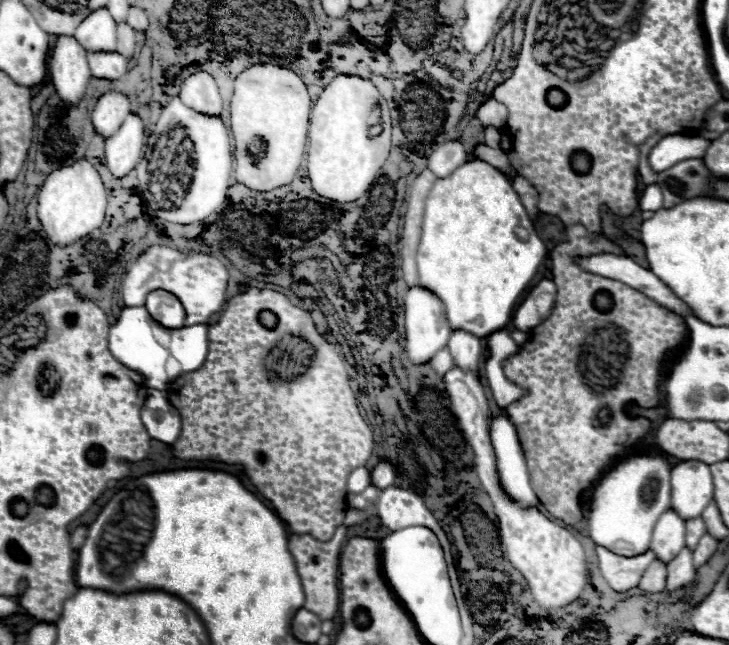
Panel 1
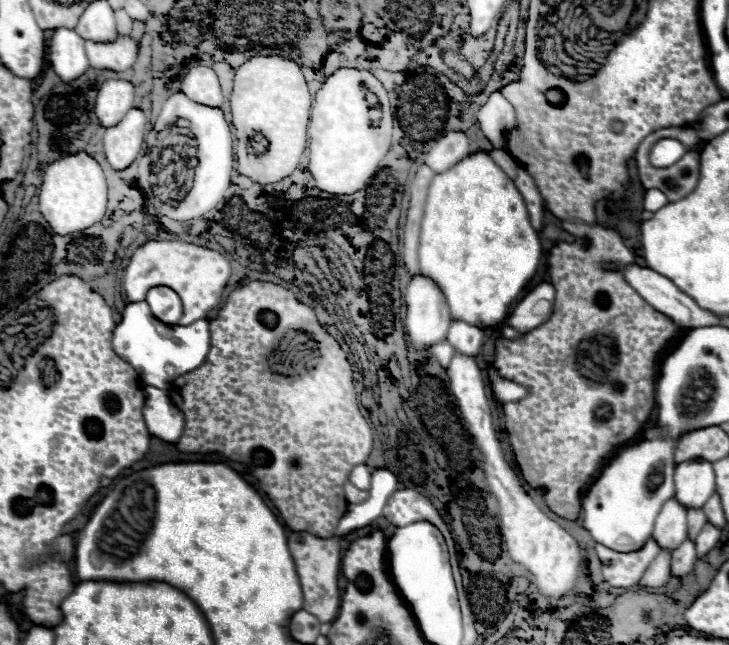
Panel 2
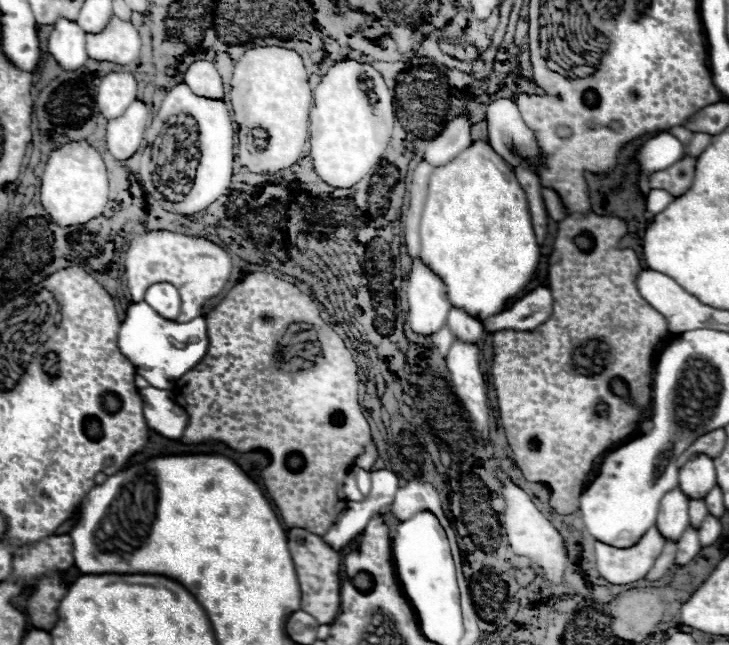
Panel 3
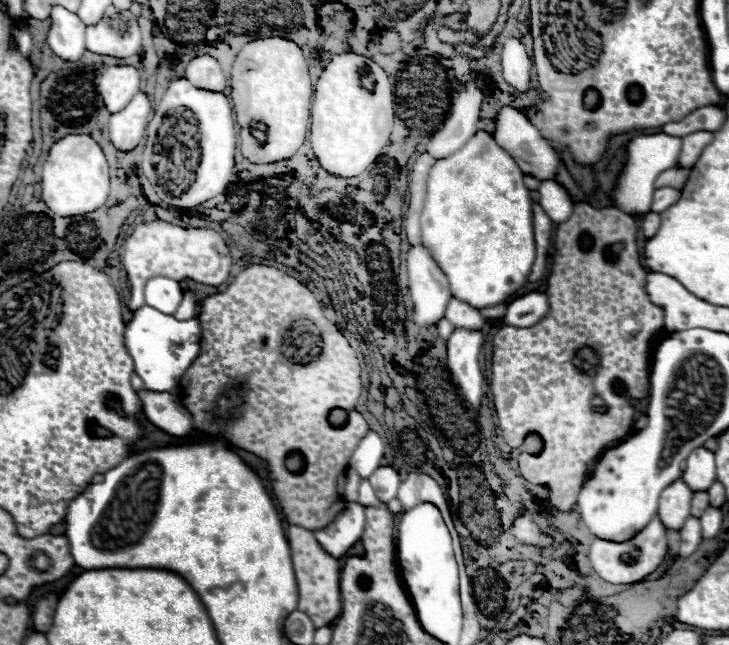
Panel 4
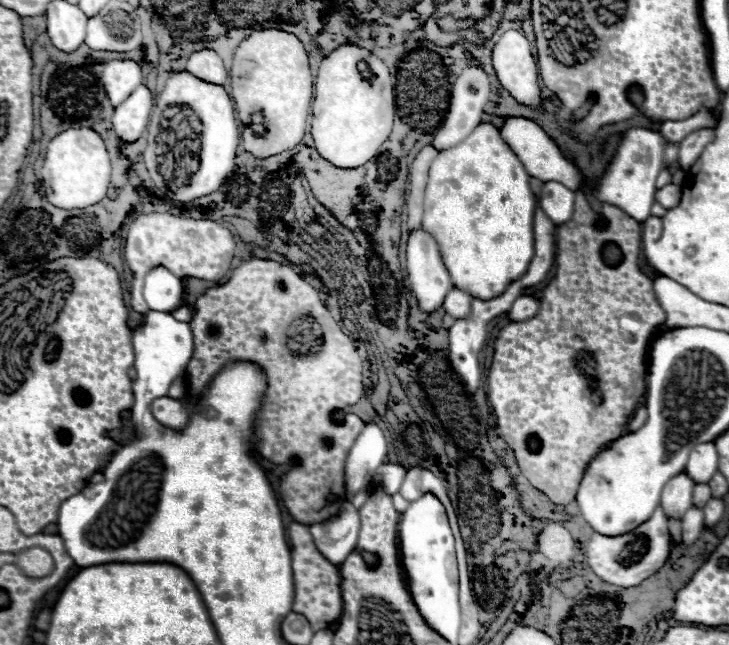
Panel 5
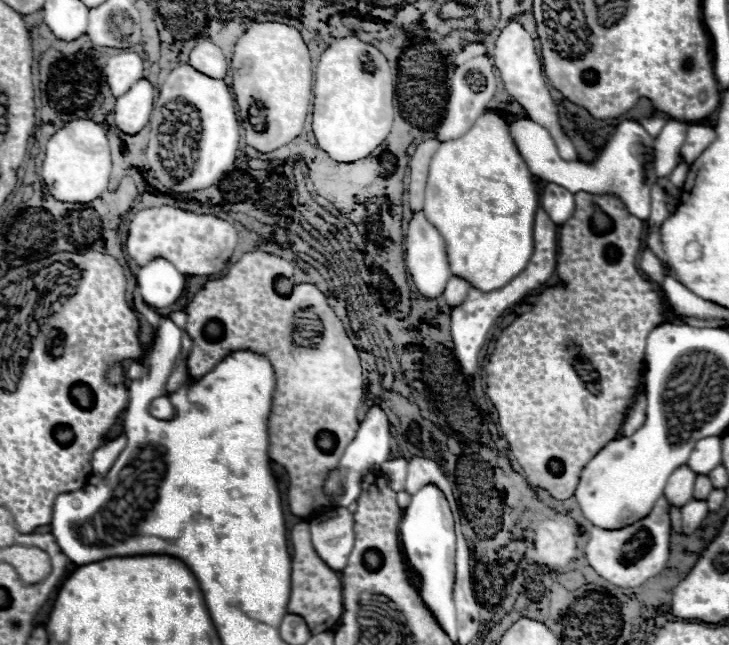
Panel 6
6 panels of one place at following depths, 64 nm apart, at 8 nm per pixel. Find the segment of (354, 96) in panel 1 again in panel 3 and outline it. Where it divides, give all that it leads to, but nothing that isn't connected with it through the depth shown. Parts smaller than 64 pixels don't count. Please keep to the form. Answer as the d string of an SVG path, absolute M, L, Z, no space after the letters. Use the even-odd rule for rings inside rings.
M340 60L322 76L310 108L310 156L318 176L338 188L360 182L380 160L394 124L392 94L378 70L356 60Z

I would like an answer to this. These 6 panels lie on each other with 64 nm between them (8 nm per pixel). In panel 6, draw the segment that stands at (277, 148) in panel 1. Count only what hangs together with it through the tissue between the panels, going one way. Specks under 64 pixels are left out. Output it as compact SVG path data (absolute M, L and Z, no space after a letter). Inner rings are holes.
M254 22L234 46L232 78L248 146L270 152L302 132L312 100L312 58L302 34L294 26L282 22Z

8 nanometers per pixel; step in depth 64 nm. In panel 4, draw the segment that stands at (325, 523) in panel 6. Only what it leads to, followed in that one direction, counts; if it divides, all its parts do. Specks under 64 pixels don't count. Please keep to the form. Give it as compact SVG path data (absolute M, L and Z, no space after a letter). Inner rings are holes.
M346 502L346 508L326 528L314 530L318 544L332 556L342 558L358 540L364 528L364 506Z

